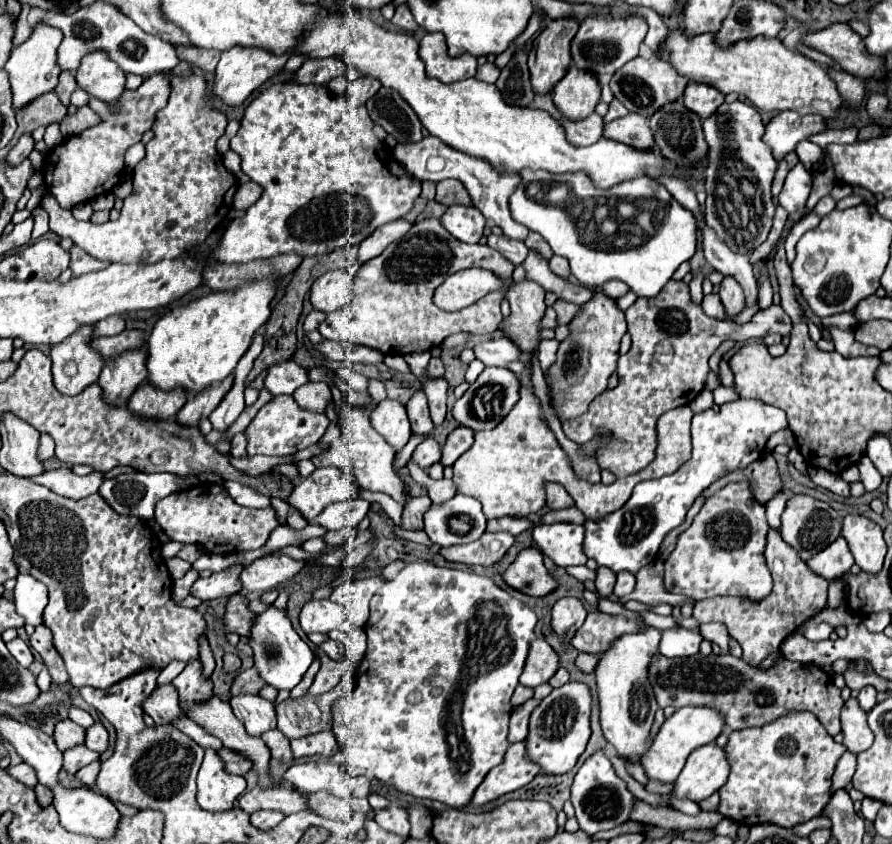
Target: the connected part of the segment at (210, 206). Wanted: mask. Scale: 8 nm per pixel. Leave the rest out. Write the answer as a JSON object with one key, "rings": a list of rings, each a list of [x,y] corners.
{"rings":[[[169,70],[163,72],[171,84],[169,104],[157,114],[153,124],[155,138],[147,144],[147,156],[135,166],[133,170],[133,194],[123,202],[123,210],[117,222],[93,224],[75,220],[69,210],[63,210],[51,194],[43,198],[43,208],[49,214],[49,230],[55,232],[59,238],[71,238],[79,248],[83,248],[93,258],[109,260],[109,262],[123,262],[123,264],[151,264],[163,258],[189,258],[191,246],[203,242],[215,226],[227,216],[233,204],[233,196],[237,192],[237,178],[223,166],[221,156],[215,148],[219,136],[223,136],[227,118],[223,112],[211,110],[205,100],[205,78],[191,74],[191,76],[175,76]]]}

